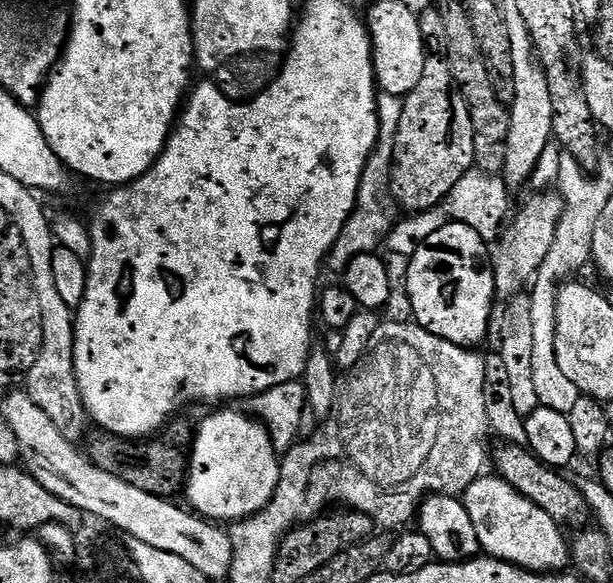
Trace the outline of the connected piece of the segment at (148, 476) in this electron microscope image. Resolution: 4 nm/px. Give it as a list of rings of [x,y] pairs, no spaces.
[[[179,418],[171,419],[170,423],[145,442],[127,440],[124,436],[114,436],[110,432],[99,431],[98,436],[91,435],[88,455],[91,462],[100,470],[108,470],[108,474],[116,474],[116,478],[124,478],[139,490],[148,490],[148,494],[156,494],[174,498],[183,491],[188,471],[187,449],[193,445],[195,429],[189,428]]]

